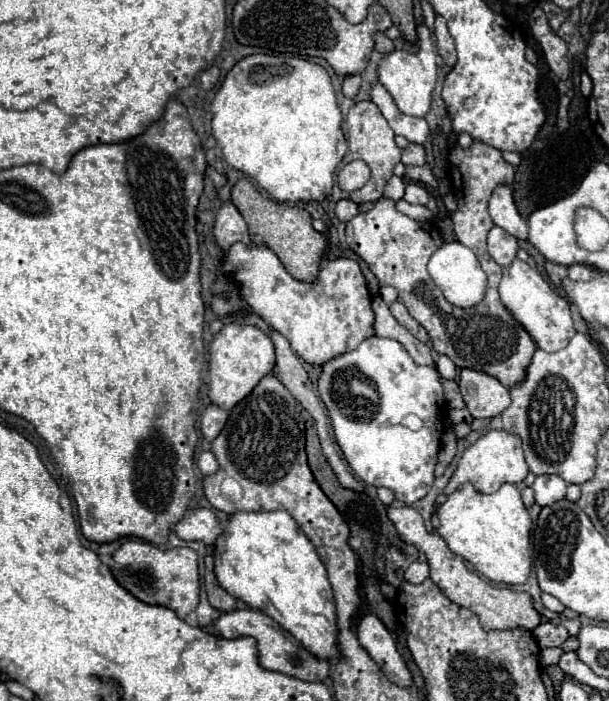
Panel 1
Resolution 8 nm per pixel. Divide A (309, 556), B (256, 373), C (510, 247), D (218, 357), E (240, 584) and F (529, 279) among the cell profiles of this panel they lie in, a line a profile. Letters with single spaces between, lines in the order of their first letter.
A E
B D
C
F

